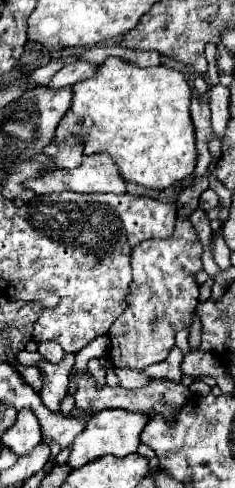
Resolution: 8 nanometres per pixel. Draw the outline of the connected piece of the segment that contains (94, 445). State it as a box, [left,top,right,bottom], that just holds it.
[69,410,147,468]

